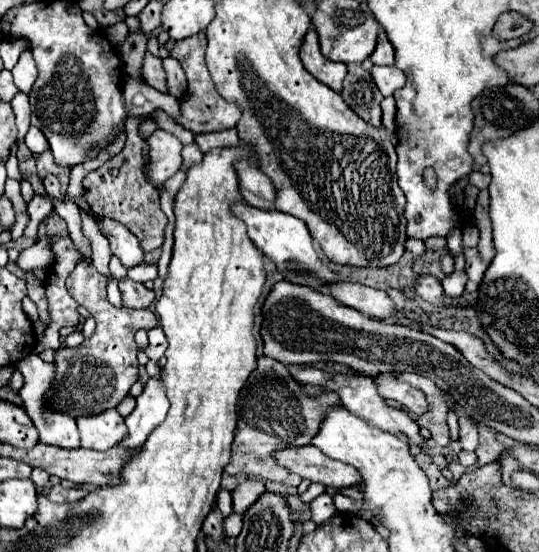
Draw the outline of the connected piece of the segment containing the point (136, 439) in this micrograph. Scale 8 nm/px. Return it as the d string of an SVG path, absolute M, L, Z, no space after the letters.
M148 379L140 397L136 397L136 409L126 417L128 435L116 443L122 449L140 449L148 435L166 419L168 399L164 395L164 387L156 379Z

